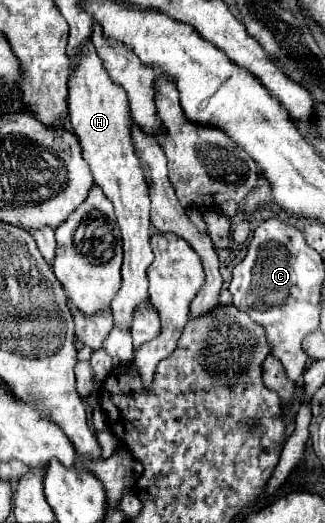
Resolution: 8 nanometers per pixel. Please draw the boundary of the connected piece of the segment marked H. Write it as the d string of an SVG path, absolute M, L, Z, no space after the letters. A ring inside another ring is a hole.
M95 51L85 55L85 63L77 67L77 79L69 79L69 123L83 147L83 159L91 167L95 185L101 187L105 197L115 205L115 217L123 235L123 285L113 299L111 315L115 327L131 331L135 311L141 303L149 301L147 295L147 269L153 261L149 245L149 183L145 179L143 159L133 143L131 111L125 91L117 87L105 71Z

